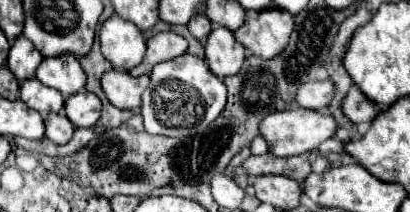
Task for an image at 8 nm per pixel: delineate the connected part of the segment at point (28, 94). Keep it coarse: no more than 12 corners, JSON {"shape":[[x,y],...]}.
{"shape":[[35,77],[21,83],[21,101],[47,117],[65,99]]}

